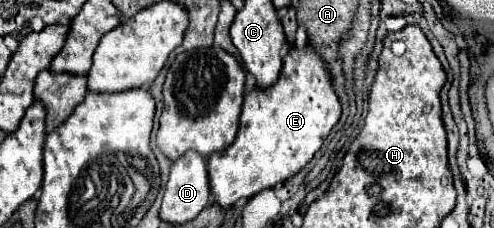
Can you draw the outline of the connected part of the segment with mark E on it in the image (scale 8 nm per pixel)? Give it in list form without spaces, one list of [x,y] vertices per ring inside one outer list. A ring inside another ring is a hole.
[[[305,44],[303,48],[291,46],[287,56],[283,58],[279,80],[271,88],[253,88],[251,92],[245,94],[245,102],[241,110],[241,124],[239,124],[235,142],[227,146],[221,156],[213,154],[207,160],[211,194],[217,204],[221,204],[223,208],[231,208],[241,198],[251,198],[265,188],[273,188],[275,182],[285,182],[313,158],[313,154],[321,148],[323,140],[327,138],[331,128],[339,122],[341,112],[343,112],[341,100],[333,88],[331,72],[327,70],[329,70],[327,60],[321,58],[315,52],[315,48],[311,48],[311,44]]]

